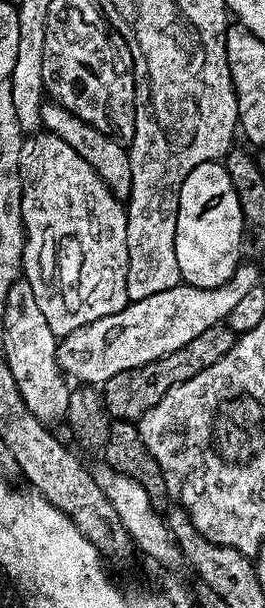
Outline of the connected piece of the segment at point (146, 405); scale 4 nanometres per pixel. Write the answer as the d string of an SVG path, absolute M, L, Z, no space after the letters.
M221 323L208 327L202 335L197 335L185 343L184 347L156 359L155 362L144 363L143 366L132 367L128 371L120 371L120 375L112 375L112 379L108 379L104 386L106 409L111 418L137 423L148 410L156 407L156 403L160 403L160 399L164 399L164 395L168 395L168 391L172 391L172 387L188 383L188 379L212 367L212 363L224 359L224 355L232 351L235 340L236 334L231 331L229 324Z

